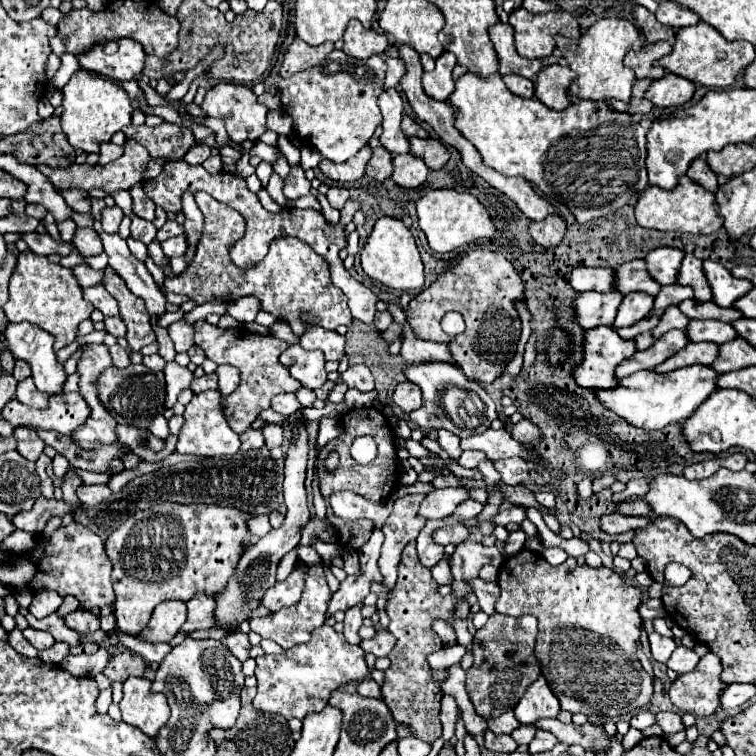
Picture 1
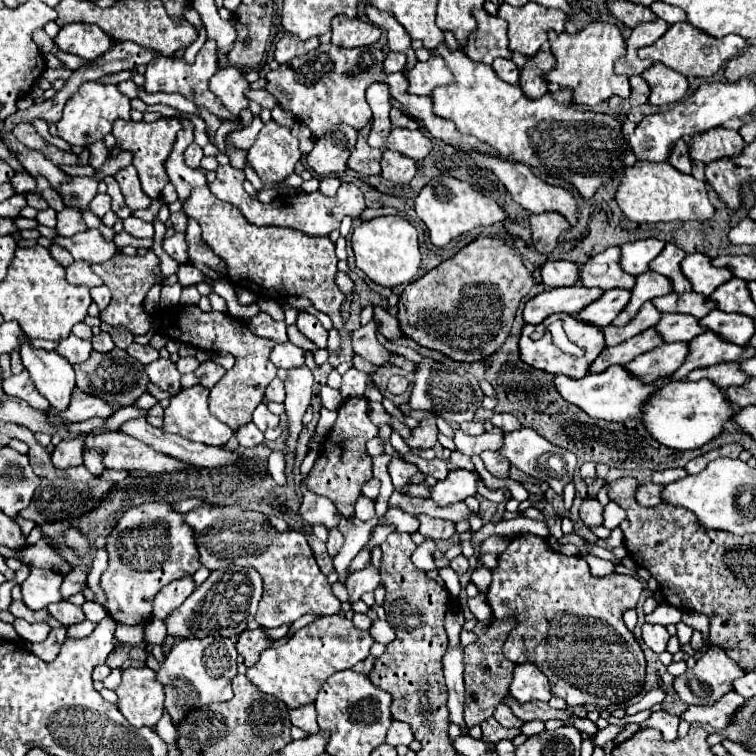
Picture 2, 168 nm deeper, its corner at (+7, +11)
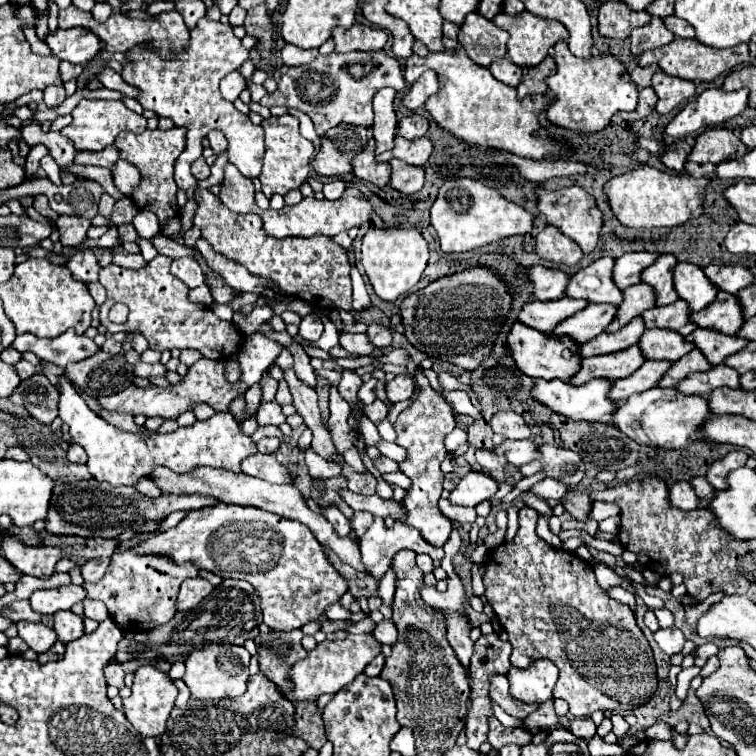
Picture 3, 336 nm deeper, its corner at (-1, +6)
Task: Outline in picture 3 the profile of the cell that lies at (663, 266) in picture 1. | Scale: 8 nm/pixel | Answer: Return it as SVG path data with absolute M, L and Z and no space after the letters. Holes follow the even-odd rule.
M648 251L624 253L622 257L616 259L616 265L614 265L614 281L616 281L616 285L620 285L620 289L626 289L630 285L640 283L642 271L646 267L650 267L658 257L660 257L660 253L648 253Z

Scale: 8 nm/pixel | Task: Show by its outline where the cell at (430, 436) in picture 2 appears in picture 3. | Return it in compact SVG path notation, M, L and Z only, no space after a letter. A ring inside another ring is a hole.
M416 369L414 377L420 385L420 393L412 401L412 405L398 415L398 421L394 423L394 429L398 433L396 443L408 451L406 461L400 463L400 471L412 479L412 487L408 491L408 497L404 499L404 505L408 509L404 523L416 527L430 545L444 547L444 543L450 537L452 525L438 509L438 499L442 493L442 479L444 479L444 473L440 471L440 463L448 455L444 447L444 437L456 427L456 423L454 423L452 407L430 387L428 379L422 375L420 369Z

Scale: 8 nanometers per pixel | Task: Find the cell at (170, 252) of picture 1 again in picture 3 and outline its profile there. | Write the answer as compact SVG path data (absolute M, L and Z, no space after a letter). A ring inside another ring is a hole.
M178 257L172 261L170 273L176 275L180 281L184 281L190 289L200 287L204 283L204 275L202 269L198 265L198 261L194 257Z

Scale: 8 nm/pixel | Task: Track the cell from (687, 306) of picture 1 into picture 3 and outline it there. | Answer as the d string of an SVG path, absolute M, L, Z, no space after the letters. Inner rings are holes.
M676 301L672 305L664 305L664 307L652 307L648 311L642 313L648 329L652 327L662 327L662 329L676 329L678 333L692 333L696 329L696 323L690 321L690 307L686 301Z

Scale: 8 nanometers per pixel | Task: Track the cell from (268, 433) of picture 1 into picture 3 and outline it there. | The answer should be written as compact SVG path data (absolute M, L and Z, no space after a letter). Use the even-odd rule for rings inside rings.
M276 401L262 403L258 409L258 425L282 425L286 421L286 415L282 413L282 407Z

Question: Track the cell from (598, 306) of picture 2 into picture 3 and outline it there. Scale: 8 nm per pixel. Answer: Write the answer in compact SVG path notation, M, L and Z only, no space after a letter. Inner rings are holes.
M590 303L580 313L568 317L552 331L552 335L570 335L574 341L588 343L592 337L598 337L616 317L616 305L612 303Z

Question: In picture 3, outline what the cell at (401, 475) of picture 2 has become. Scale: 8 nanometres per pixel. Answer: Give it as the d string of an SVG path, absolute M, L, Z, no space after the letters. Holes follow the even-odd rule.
M380 457L380 459L376 459L376 461L374 461L374 465L376 465L376 469L378 469L378 473L380 473L380 475L400 471L400 469L398 469L398 463L396 463L396 461L390 461L388 457Z

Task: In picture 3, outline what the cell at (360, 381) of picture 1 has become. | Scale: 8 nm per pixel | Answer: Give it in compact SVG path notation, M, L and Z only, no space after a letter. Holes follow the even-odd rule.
M344 369L342 371L342 381L340 381L340 385L338 385L338 391L340 391L340 395L350 403L350 405L364 405L362 401L360 401L360 397L358 397L358 389L362 387L362 379L358 377L358 375L354 375L352 371L348 371L348 369Z

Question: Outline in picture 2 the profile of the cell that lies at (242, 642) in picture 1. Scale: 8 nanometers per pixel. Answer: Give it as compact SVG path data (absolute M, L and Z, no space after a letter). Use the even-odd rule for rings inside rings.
M262 628L258 630L244 630L236 642L238 652L244 656L244 664L250 668L256 664L256 658L260 658L260 652L272 646L272 638L266 636Z

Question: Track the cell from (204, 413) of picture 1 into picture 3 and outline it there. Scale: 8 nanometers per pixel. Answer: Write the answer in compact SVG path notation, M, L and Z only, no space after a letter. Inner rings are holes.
M58 377L58 417L70 427L70 437L74 443L80 443L88 453L88 471L98 481L108 481L110 485L136 485L136 481L144 475L150 475L154 465L166 465L176 473L188 473L196 465L222 467L228 471L240 471L240 461L248 455L256 453L256 445L250 437L242 435L238 429L238 421L230 413L214 413L210 419L196 419L190 427L178 427L166 435L134 435L118 431L108 425L98 413L94 413L76 385L66 377Z

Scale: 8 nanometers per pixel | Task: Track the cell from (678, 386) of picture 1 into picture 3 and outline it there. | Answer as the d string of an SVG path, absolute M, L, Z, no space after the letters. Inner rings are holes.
M552 379L552 381L536 381L532 395L536 397L536 401L548 405L552 411L572 417L572 419L584 419L584 421L600 421L600 423L610 423L612 415L618 411L618 401L612 401L608 397L610 389L612 389L612 379L592 379L590 383L576 387L570 383L564 383L560 379Z

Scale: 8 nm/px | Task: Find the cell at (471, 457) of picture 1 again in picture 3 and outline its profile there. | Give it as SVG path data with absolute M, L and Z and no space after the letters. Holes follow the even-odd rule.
M506 439L502 445L494 447L492 453L504 455L508 459L508 463L520 467L520 465L536 459L536 443L530 441L530 439L522 439L522 441L510 441L510 439Z

